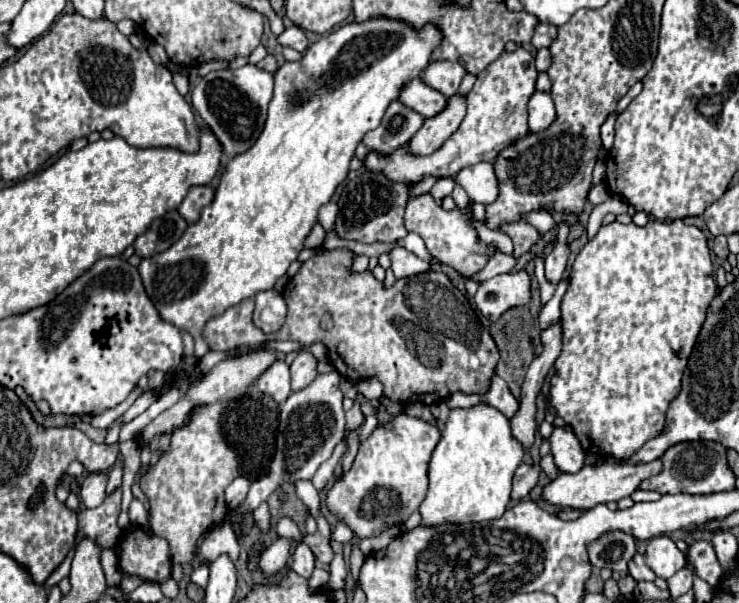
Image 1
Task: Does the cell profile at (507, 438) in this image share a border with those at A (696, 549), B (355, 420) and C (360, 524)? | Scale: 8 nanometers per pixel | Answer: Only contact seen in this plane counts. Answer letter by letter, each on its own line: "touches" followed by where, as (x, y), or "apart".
A: apart
B: apart
C: touches (428, 470)

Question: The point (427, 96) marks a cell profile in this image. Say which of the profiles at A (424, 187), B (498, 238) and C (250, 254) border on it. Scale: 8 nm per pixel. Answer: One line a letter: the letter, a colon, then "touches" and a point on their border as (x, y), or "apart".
A: apart
B: apart
C: touches (406, 84)

